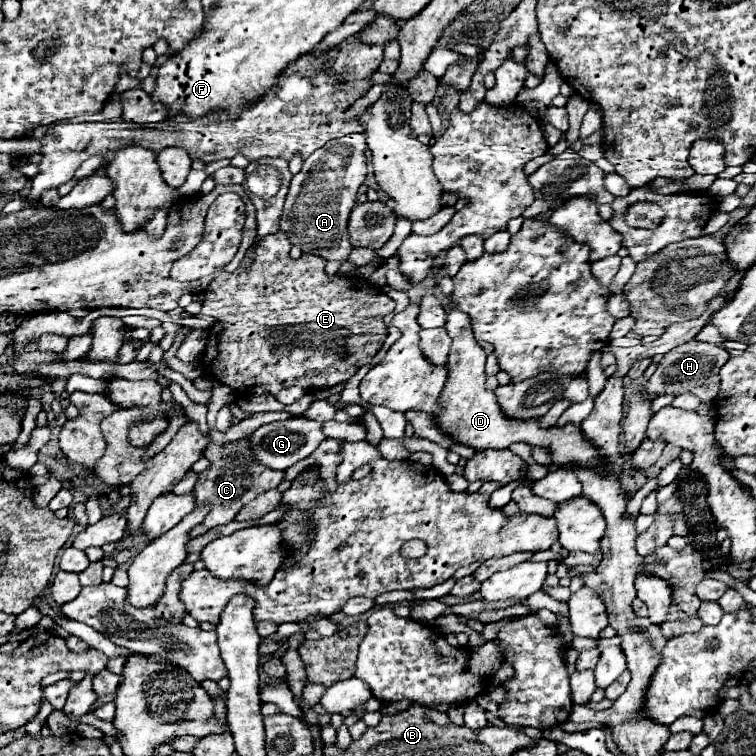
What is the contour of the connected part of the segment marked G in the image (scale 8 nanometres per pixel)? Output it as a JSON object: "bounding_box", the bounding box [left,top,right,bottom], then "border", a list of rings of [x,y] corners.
{"bounding_box":[246,418,326,470],"border":[[[288,418],[288,420],[280,420],[280,422],[270,422],[270,424],[260,426],[256,432],[248,434],[246,444],[248,444],[248,448],[252,448],[256,462],[260,462],[272,470],[286,470],[286,468],[294,466],[296,462],[308,458],[316,450],[316,444],[320,444],[320,440],[326,438],[322,434],[320,426],[322,426],[320,422],[314,422],[308,418]]]}

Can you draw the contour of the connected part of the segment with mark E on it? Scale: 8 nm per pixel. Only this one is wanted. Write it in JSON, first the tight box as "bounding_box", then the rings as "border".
{"bounding_box":[200,232,396,398],"border":[[[276,232],[276,234],[270,234],[266,238],[262,238],[262,242],[258,244],[256,248],[256,254],[254,254],[254,262],[250,268],[240,268],[236,272],[222,272],[220,276],[216,276],[210,286],[208,286],[208,294],[206,294],[206,300],[204,300],[204,306],[200,310],[200,316],[210,316],[214,320],[214,324],[210,326],[208,330],[208,342],[206,342],[206,352],[202,356],[202,366],[208,374],[212,374],[218,382],[226,384],[228,388],[232,388],[232,392],[238,396],[238,398],[246,398],[246,396],[260,396],[260,394],[272,394],[276,396],[282,388],[288,388],[288,386],[300,386],[304,390],[324,390],[324,388],[332,388],[344,380],[348,380],[354,370],[358,370],[360,366],[368,364],[374,354],[382,348],[384,340],[386,340],[386,324],[384,324],[384,316],[390,314],[394,308],[396,308],[396,302],[384,294],[384,292],[378,292],[374,288],[370,288],[368,280],[364,278],[356,278],[356,276],[328,276],[324,272],[326,268],[326,260],[322,256],[316,256],[316,254],[302,254],[300,258],[293,260],[290,258],[290,240],[284,232]]]}

